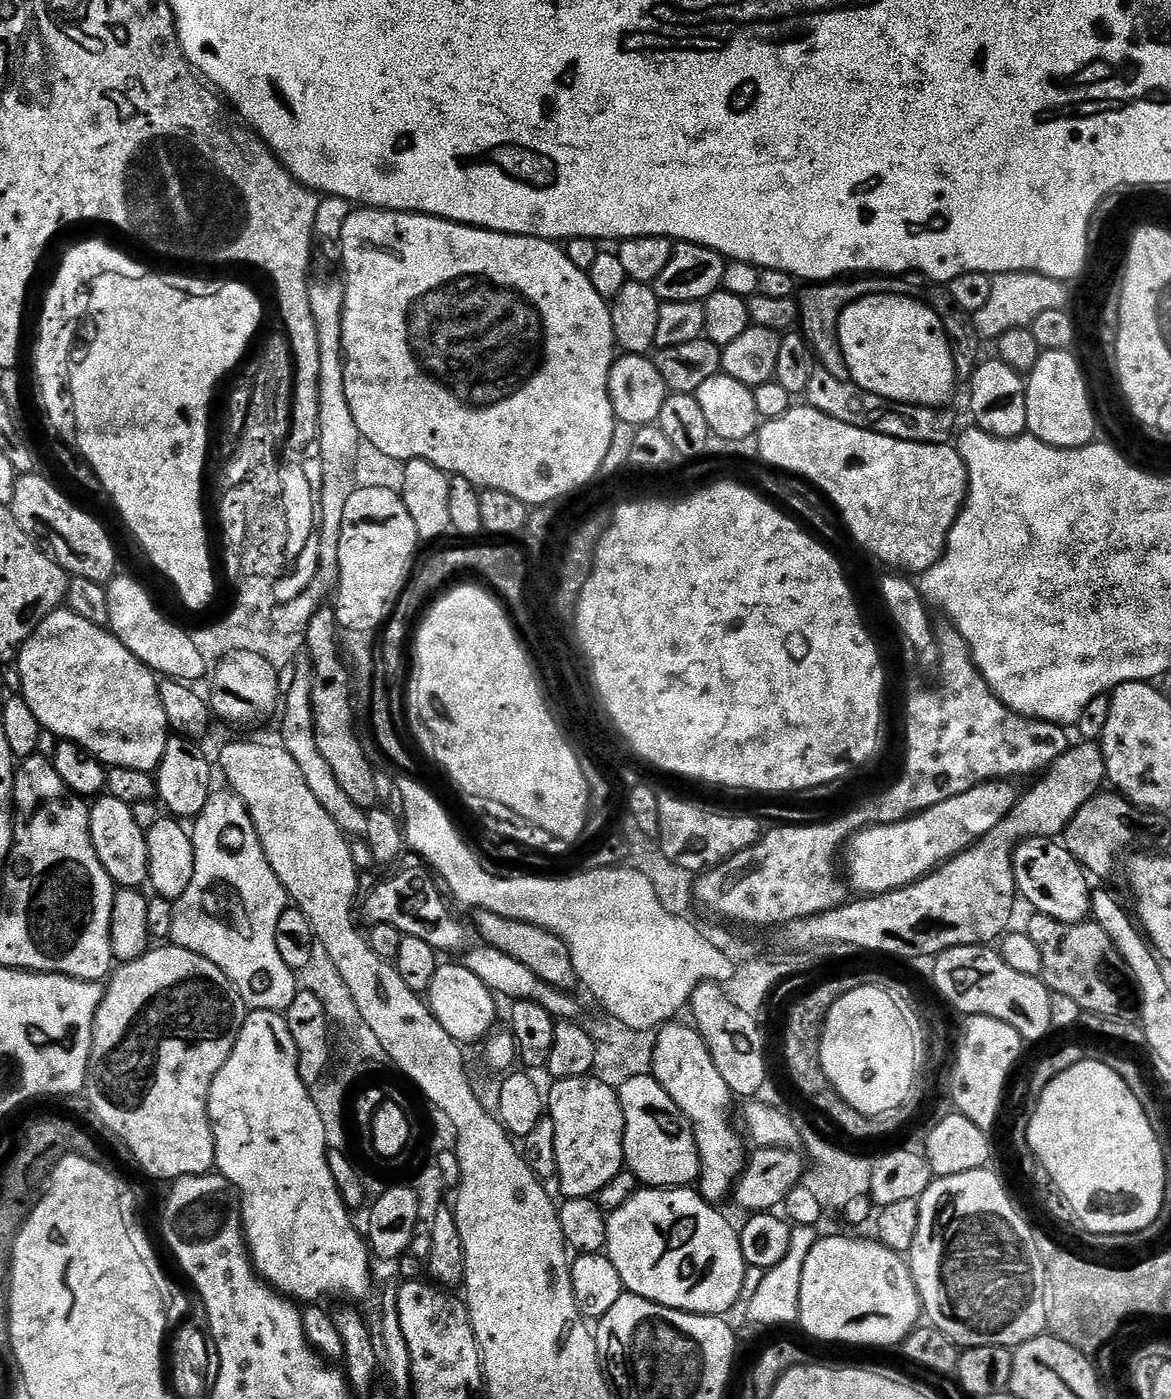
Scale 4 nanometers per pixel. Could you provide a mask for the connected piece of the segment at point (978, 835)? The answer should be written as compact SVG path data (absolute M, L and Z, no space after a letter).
M1008 782L977 784L969 792L963 792L954 798L946 798L946 802L938 802L934 807L927 808L925 812L917 812L907 820L899 820L897 824L878 824L860 829L847 841L846 851L842 856L847 887L851 891L853 888L856 894L864 898L881 896L910 886L928 873L935 872L941 864L953 860L959 852L965 852L976 841L990 834L990 830L994 830L994 826L998 826L998 822L1002 822L1002 818L1010 814L1018 799L1018 792L1015 792L1010 785L1011 783Z

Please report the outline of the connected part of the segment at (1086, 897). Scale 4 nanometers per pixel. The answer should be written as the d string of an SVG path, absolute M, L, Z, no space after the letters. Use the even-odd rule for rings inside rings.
M1049 838L1047 840L1022 840L1016 845L1016 850L1012 854L1012 869L1016 879L1017 893L1023 899L1025 896L1036 907L1033 909L1039 915L1049 916L1069 926L1085 923L1092 914L1092 893L1094 891L1093 885L1088 885L1089 873L1078 859L1075 851L1069 850L1063 843L1061 843L1062 845L1056 843L1060 842Z

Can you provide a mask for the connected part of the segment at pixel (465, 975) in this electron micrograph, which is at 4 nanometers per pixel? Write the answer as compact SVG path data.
M441 963L437 967L434 982L430 982L426 993L426 1003L432 1009L434 1018L438 1018L442 1030L446 1030L446 1034L450 1034L457 1042L483 1041L497 1027L497 997L481 980L474 978L474 974L466 970L463 963Z

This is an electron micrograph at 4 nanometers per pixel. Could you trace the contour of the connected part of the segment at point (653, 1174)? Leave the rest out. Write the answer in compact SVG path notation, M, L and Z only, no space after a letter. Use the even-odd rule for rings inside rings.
M655 1076L630 1078L618 1090L624 1115L624 1162L641 1185L683 1188L700 1178L700 1155L692 1123L678 1110L674 1098L662 1090Z

